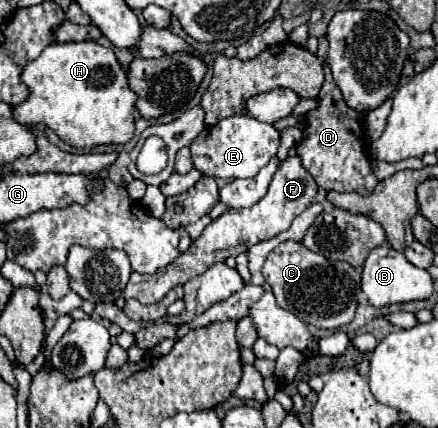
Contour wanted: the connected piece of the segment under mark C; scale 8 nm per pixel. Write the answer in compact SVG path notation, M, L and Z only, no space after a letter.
M282 242L276 246L262 268L280 308L296 314L306 324L334 330L352 322L360 294L360 270L348 262L334 262L308 250L300 242Z

